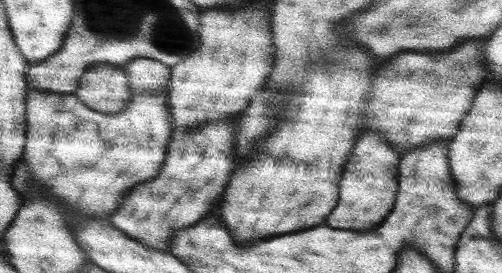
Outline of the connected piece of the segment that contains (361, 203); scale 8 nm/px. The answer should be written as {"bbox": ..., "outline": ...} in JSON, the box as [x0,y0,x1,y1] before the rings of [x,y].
{"bbox":[329,131,400,231],"outline":[[[365,131],[353,147],[353,155],[345,164],[345,176],[341,180],[340,202],[333,216],[329,216],[329,226],[334,229],[363,231],[380,226],[396,207],[399,194],[400,153],[375,131]]]}

